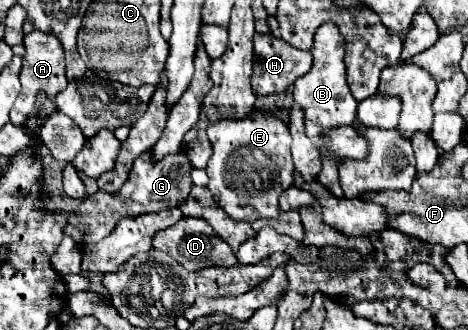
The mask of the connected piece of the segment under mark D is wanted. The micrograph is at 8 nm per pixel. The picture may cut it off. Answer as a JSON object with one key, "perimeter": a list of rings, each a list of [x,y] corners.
{"perimeter":[[[182,218],[172,228],[156,232],[152,246],[154,246],[154,250],[162,250],[162,252],[170,254],[176,262],[180,262],[190,272],[198,272],[198,270],[210,268],[210,266],[232,266],[238,262],[234,252],[230,250],[230,246],[224,240],[220,240],[216,236],[216,232],[204,220],[198,220],[198,218]]]}

